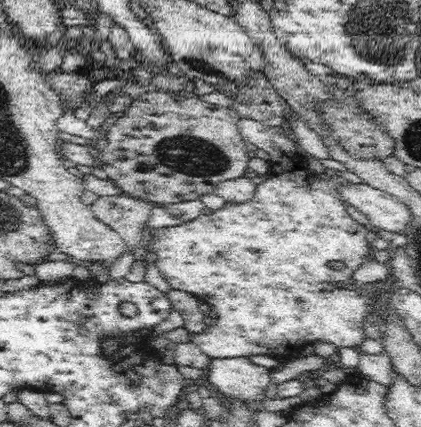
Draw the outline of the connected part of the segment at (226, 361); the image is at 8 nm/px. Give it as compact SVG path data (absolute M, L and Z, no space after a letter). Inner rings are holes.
M248 356L213 358L205 375L228 399L262 401L272 386L271 370L254 364Z

